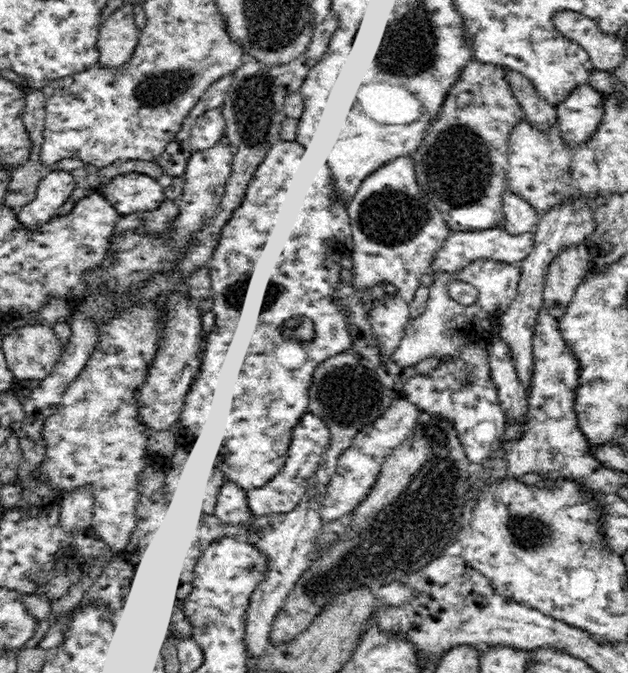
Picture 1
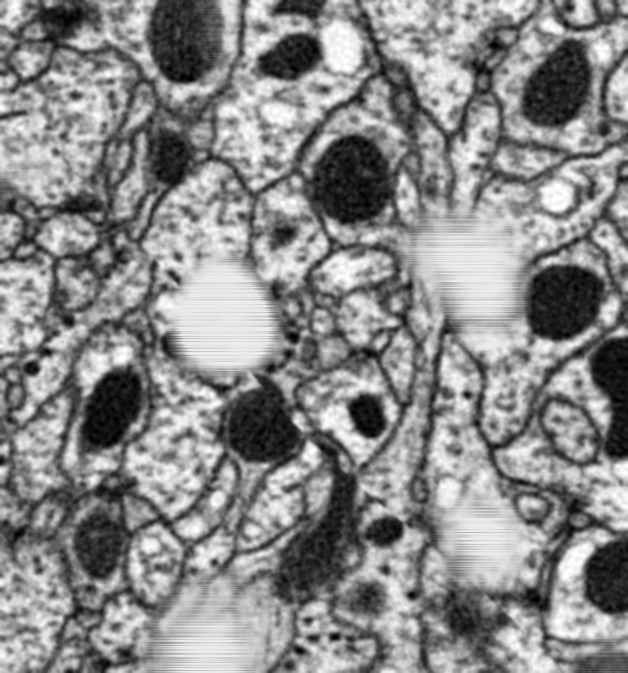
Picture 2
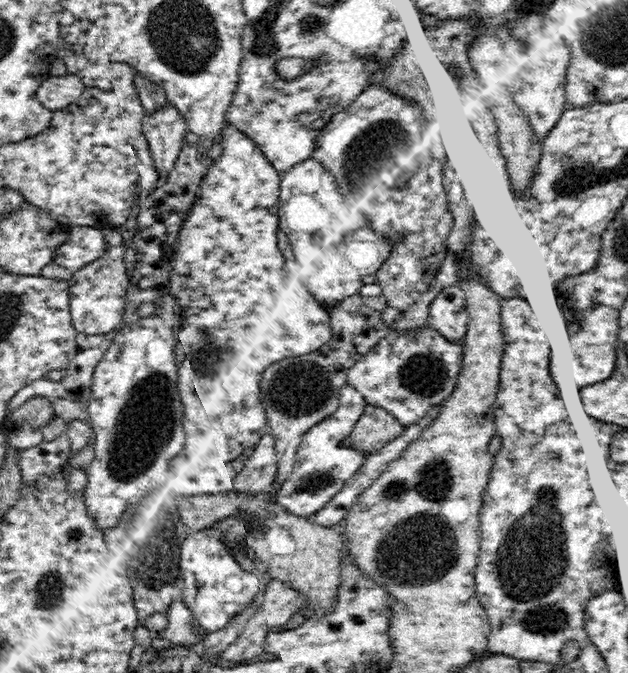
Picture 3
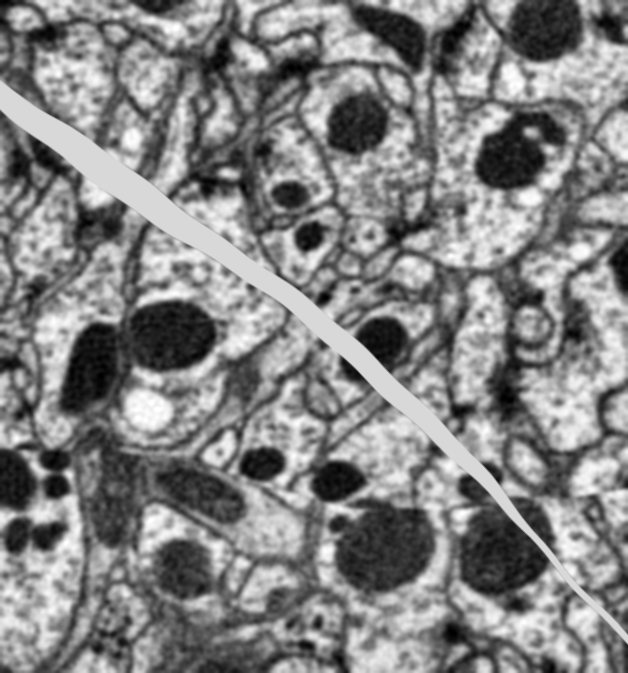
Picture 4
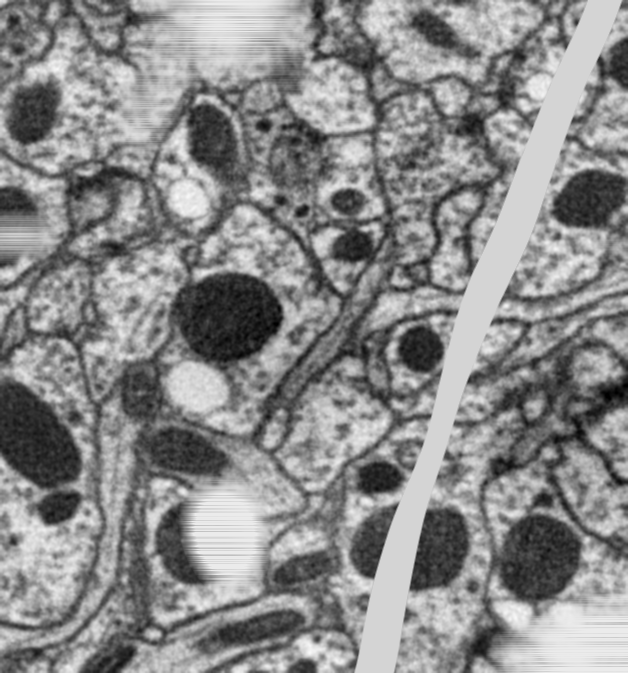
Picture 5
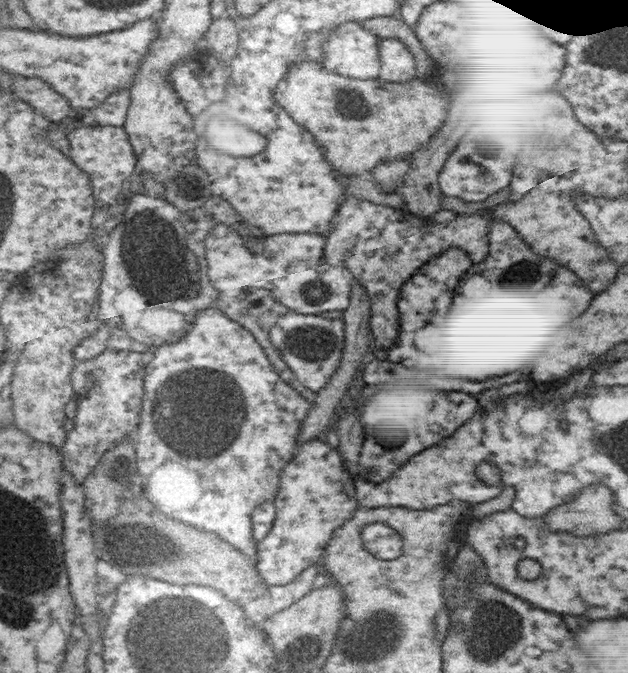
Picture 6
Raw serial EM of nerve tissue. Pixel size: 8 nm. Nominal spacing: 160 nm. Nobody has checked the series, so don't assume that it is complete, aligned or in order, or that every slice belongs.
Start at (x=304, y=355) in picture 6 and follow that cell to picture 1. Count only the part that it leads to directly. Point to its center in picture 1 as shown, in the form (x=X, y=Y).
(x=460, y=250)

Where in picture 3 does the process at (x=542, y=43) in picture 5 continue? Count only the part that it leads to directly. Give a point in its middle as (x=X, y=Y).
(x=541, y=93)

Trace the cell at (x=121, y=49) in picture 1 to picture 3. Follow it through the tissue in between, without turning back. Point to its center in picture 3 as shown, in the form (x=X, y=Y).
(x=56, y=93)

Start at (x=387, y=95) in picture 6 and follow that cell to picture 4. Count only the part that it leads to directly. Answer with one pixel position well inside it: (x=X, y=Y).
(x=396, y=24)

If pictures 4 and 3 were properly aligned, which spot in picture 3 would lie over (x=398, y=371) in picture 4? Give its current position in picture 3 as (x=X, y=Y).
(x=440, y=396)

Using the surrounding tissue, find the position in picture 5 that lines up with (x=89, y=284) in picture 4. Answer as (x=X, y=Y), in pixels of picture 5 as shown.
(x=160, y=252)

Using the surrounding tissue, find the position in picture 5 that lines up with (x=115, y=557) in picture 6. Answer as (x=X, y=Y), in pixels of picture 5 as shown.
(x=137, y=458)

